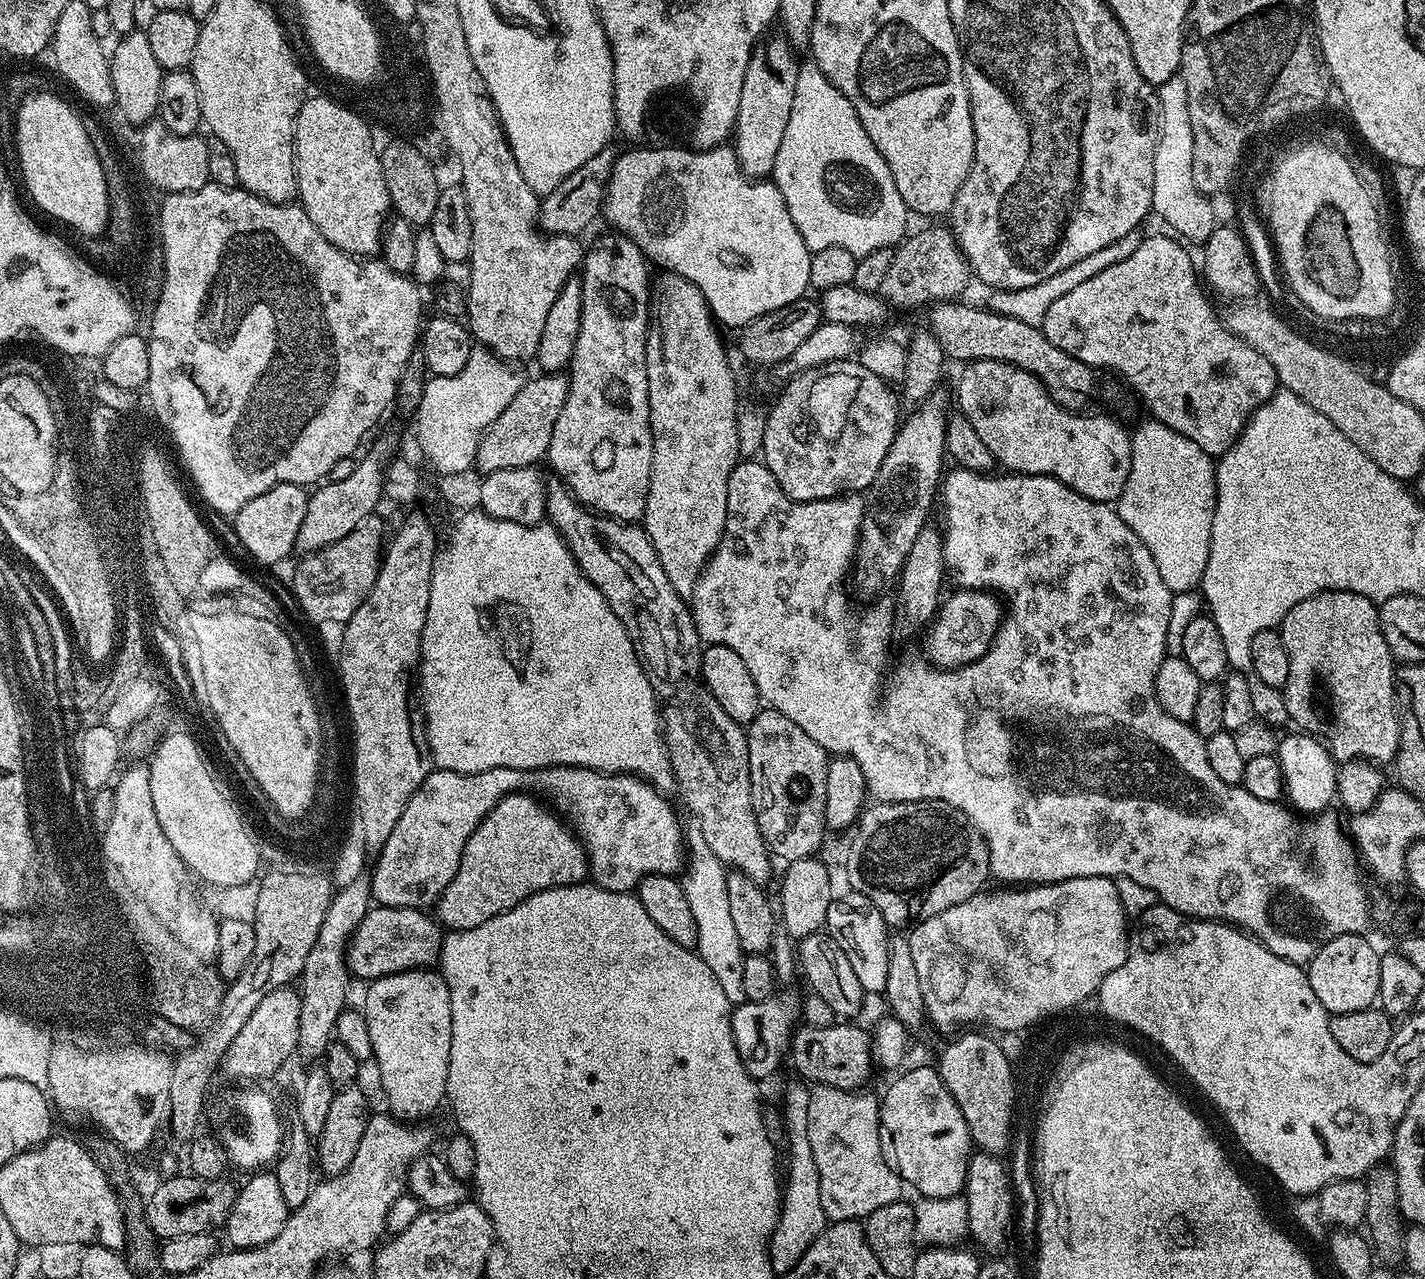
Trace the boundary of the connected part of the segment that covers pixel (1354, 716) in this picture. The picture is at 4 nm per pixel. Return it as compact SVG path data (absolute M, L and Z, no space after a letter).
M1320 592L1316 596L1306 598L1298 602L1286 614L1284 621L1278 625L1278 631L1282 638L1282 646L1286 646L1286 658L1290 658L1290 678L1286 678L1286 686L1282 689L1286 698L1286 710L1288 719L1299 731L1308 733L1324 741L1328 753L1333 760L1345 762L1351 760L1371 761L1377 766L1391 765L1396 759L1396 751L1400 745L1400 713L1396 707L1396 668L1390 650L1386 646L1384 632L1380 628L1380 613L1377 605L1368 600L1362 594L1353 592Z

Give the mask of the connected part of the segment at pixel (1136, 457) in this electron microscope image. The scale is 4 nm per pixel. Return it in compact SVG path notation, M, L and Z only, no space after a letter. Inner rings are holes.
M1151 418L1145 420L1145 424L1138 425L1136 432L1134 428L1131 433L1132 461L1130 462L1130 474L1126 478L1126 486L1118 501L1118 511L1122 522L1126 522L1126 526L1130 526L1130 530L1134 530L1134 534L1138 534L1138 538L1142 538L1146 550L1150 550L1150 558L1154 558L1154 562L1158 566L1158 574L1162 574L1162 582L1166 582L1168 589L1174 594L1191 592L1199 589L1200 579L1204 577L1206 570L1206 562L1210 558L1210 526L1214 522L1214 506L1216 505L1216 465L1213 457L1209 456L1206 450L1202 450L1202 446L1198 446L1198 442L1190 442L1190 438L1178 434L1178 430L1170 430L1170 426L1166 426L1162 422Z

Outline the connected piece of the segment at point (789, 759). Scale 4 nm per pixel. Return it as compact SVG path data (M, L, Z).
M767 706L761 707L759 714L754 718L754 722L747 725L746 735L748 738L748 765L750 766L750 782L752 783L752 801L756 811L758 830L762 830L762 838L767 842L769 852L777 861L784 860L783 862L816 856L819 853L820 843L823 842L824 836L826 837L824 811L826 810L826 770L830 759L829 753L820 748L818 742L814 742L814 738L810 738L810 734L806 734L799 726L794 726L794 722L790 722L790 718L786 718L786 714Z

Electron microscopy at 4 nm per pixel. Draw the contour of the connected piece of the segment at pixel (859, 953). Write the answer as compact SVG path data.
M845 891L845 896L837 895L826 914L826 931L842 946L842 951L854 970L858 982L862 982L865 992L883 992L886 986L886 972L889 965L888 941L890 929L882 918L878 906L870 902L860 892Z

